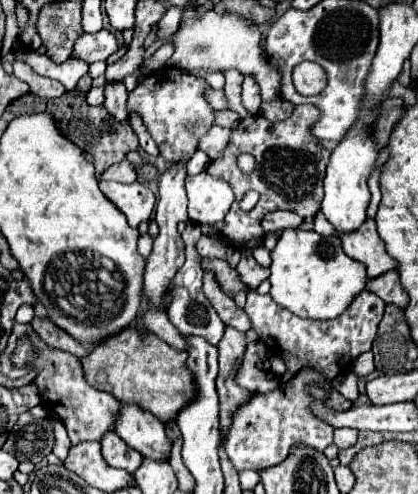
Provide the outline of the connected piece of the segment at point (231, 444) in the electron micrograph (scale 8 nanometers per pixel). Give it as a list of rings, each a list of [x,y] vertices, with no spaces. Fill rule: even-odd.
[[[250,290],[244,312],[252,322],[252,330],[260,334],[260,340],[270,350],[278,350],[280,358],[286,364],[286,372],[284,376],[280,376],[278,388],[266,394],[252,394],[248,402],[236,408],[236,412],[232,414],[232,424],[228,426],[224,436],[224,452],[230,458],[232,466],[238,472],[260,472],[266,466],[280,464],[296,442],[320,450],[332,444],[334,428],[328,428],[328,424],[324,424],[320,416],[312,416],[308,404],[322,402],[326,408],[332,408],[334,412],[352,406],[350,400],[346,400],[342,394],[334,390],[332,382],[344,370],[346,360],[356,360],[356,356],[372,348],[378,322],[384,314],[384,302],[374,292],[364,290],[356,296],[352,306],[348,306],[346,312],[338,318],[306,320],[294,316],[286,308],[280,308],[270,294],[258,294]],[[310,386],[322,388],[328,396],[324,400],[314,398],[310,394]]]

